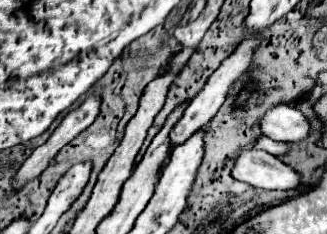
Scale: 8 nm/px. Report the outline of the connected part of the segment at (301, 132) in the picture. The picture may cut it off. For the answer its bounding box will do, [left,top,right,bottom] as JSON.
[260,105,308,141]

